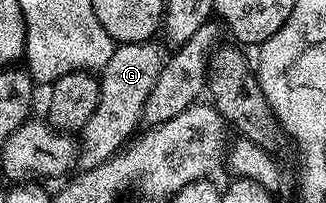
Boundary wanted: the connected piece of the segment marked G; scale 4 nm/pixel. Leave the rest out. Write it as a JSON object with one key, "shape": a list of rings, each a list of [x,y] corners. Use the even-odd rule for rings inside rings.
{"shape":[[[155,40],[117,44],[110,55],[110,63],[99,70],[100,94],[94,115],[78,133],[78,165],[81,170],[98,167],[120,152],[128,144],[134,130],[141,122],[146,99],[154,91],[154,83],[162,71],[166,53],[156,46]]]}

